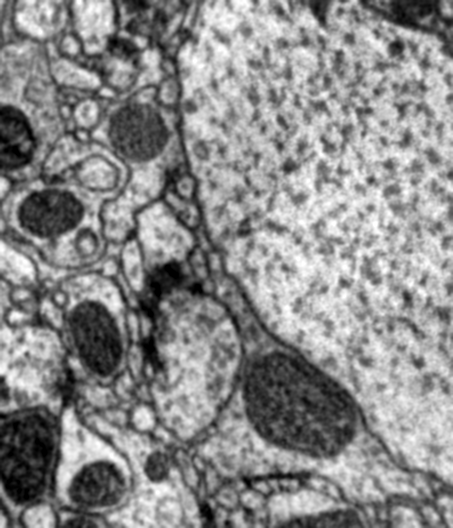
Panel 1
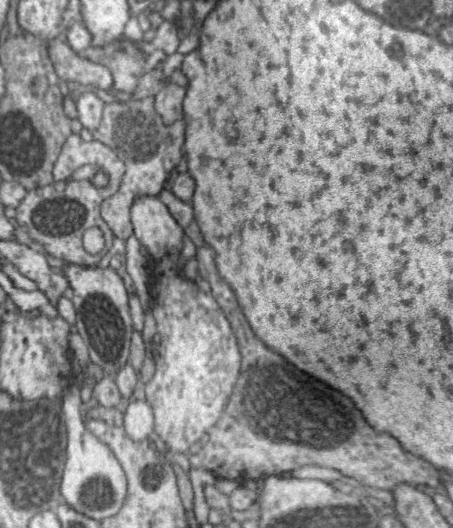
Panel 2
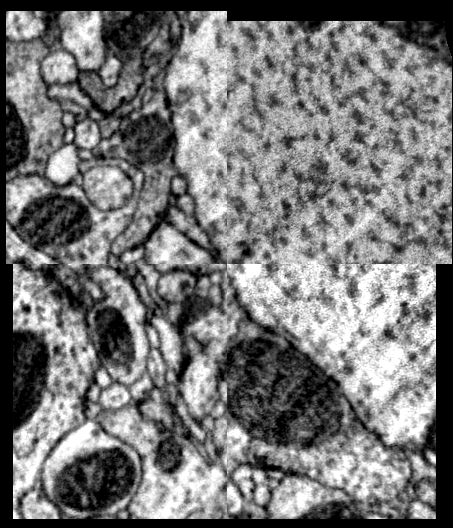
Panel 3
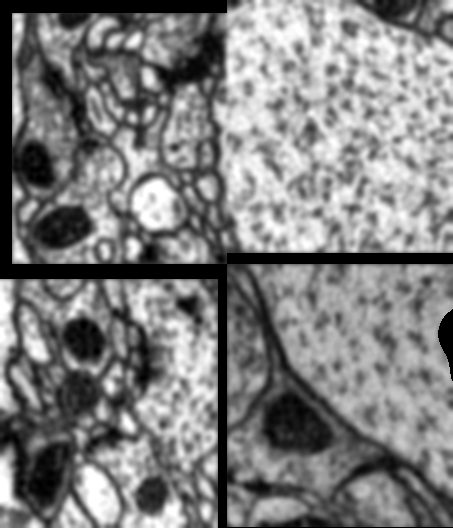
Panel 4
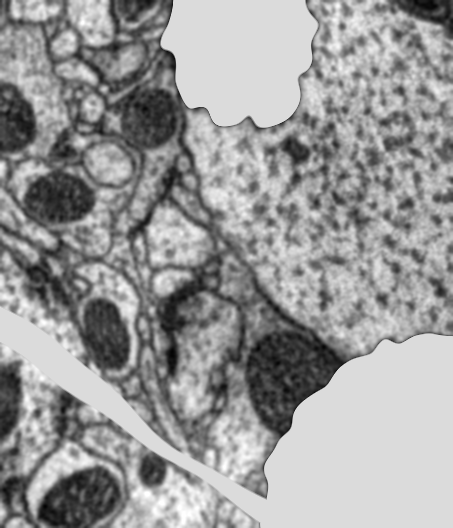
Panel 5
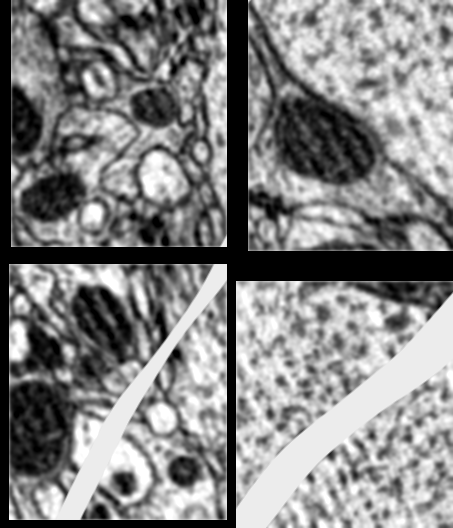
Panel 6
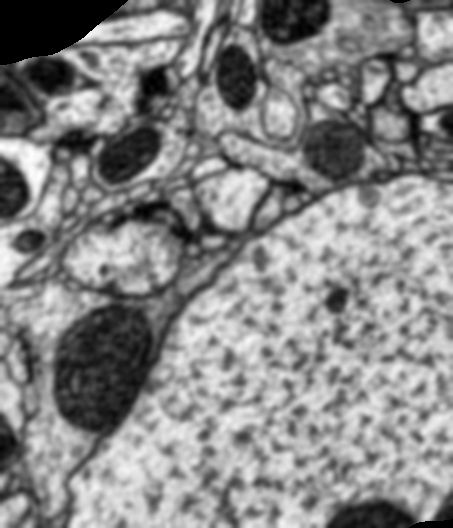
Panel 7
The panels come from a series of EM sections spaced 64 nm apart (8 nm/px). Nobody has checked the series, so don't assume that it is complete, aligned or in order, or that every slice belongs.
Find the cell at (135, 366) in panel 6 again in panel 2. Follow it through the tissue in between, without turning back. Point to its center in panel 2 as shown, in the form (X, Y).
(127, 380)

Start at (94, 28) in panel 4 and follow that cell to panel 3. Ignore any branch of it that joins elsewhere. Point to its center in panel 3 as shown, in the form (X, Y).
(58, 67)

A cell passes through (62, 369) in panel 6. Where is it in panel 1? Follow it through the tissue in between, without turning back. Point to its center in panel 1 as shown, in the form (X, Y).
(92, 477)

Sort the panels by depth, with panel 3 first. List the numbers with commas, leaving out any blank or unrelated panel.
3, 5, 7, 1, 2, 6, 4

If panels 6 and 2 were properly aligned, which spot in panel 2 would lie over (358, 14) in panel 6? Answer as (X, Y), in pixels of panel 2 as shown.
(326, 291)

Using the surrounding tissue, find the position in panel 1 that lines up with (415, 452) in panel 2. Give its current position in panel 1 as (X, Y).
(403, 461)

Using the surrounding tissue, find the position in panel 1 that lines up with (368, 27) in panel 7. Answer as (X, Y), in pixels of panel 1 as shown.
(19, 72)

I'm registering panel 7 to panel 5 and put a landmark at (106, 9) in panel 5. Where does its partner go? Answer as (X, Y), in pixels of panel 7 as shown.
(439, 97)

